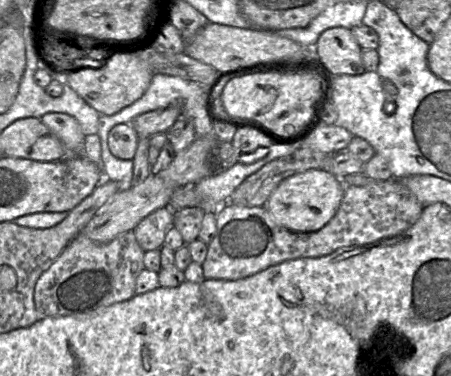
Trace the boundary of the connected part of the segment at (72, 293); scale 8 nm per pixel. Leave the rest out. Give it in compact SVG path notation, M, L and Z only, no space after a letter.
M133 230L107 243L97 243L83 233L78 234L35 284L34 304L39 320L86 313L132 298L136 295L136 279L145 269L144 254Z

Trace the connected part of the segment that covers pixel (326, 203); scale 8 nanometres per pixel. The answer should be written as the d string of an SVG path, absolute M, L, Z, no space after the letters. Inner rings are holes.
M323 169L292 175L277 186L266 202L274 221L293 232L316 232L336 214L344 196L344 182Z

